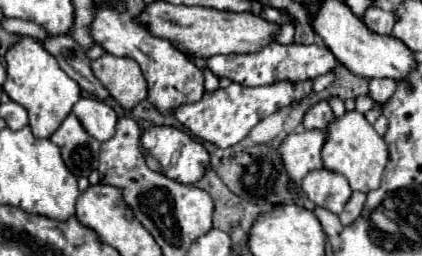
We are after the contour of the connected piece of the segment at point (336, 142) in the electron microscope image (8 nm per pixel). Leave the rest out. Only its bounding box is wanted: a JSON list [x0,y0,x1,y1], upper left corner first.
[322,110,388,194]

